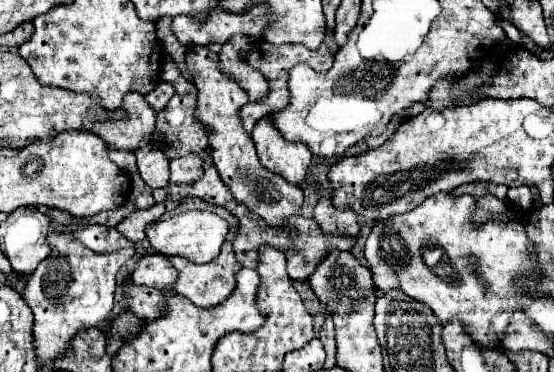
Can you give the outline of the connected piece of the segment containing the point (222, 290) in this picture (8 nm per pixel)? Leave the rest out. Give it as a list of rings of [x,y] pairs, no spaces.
[[[228,241],[224,243],[220,255],[214,261],[206,263],[206,265],[196,265],[196,263],[190,263],[188,259],[182,259],[182,257],[174,257],[174,259],[170,259],[170,263],[178,269],[178,281],[174,285],[176,295],[182,295],[182,297],[190,299],[198,307],[220,305],[234,291],[234,287],[236,287],[234,275],[242,269],[242,265],[236,261],[232,245]]]

